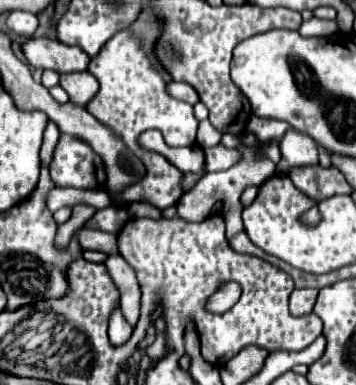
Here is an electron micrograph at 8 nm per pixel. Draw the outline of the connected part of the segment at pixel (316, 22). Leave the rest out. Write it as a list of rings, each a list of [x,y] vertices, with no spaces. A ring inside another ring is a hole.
[[[312,17],[310,21],[302,21],[302,25],[298,27],[298,33],[304,37],[324,37],[324,35],[332,35],[336,33],[338,21],[320,21],[317,17]]]

